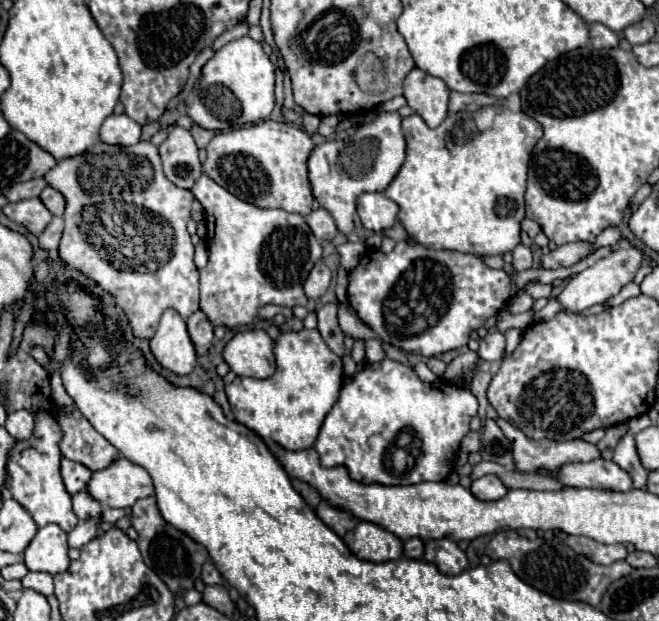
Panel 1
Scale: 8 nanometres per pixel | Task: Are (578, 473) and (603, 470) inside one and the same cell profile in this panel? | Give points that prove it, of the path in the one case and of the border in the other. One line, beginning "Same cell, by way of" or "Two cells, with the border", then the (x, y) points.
Same cell, by way of (590, 473)

